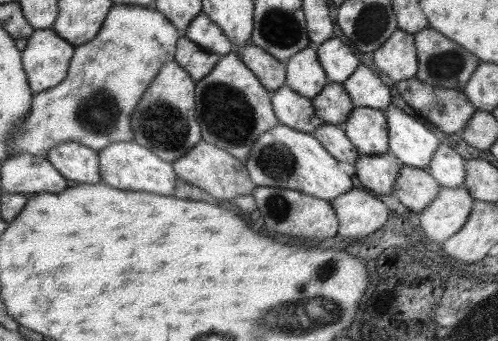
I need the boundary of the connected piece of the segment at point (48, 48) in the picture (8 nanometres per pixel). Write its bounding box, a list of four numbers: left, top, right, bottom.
[21,28,74,95]

